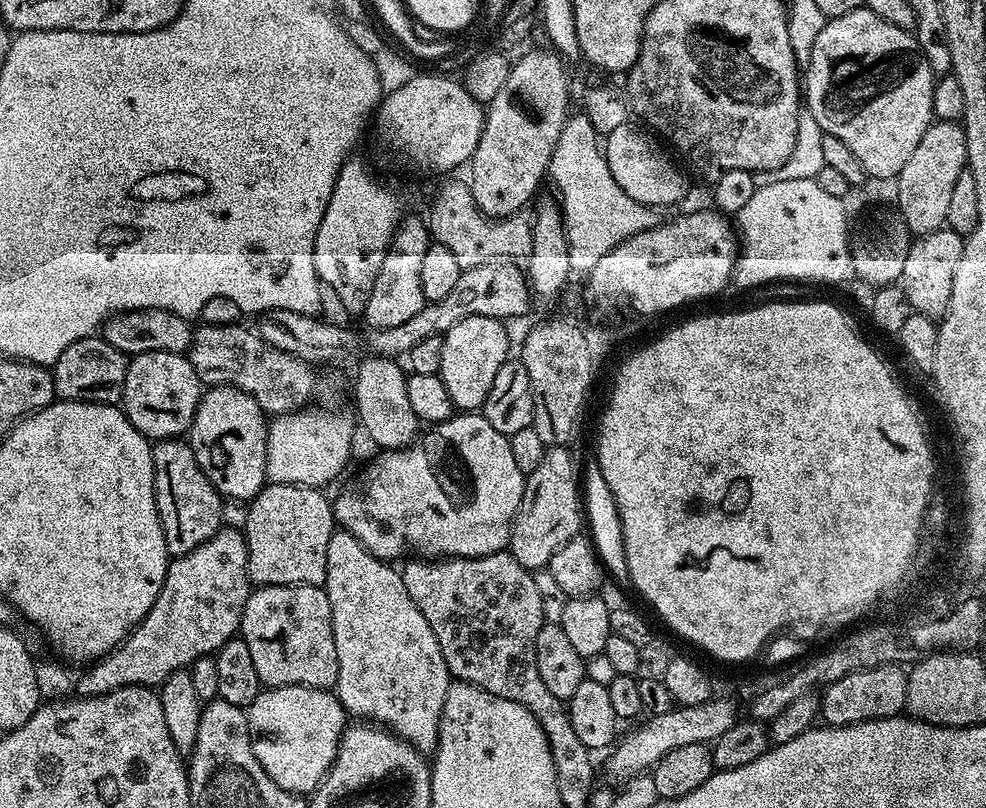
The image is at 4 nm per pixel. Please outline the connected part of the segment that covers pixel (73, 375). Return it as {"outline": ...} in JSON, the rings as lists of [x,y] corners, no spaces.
{"outline":[[[100,334],[82,338],[74,342],[74,346],[66,346],[55,364],[51,365],[56,395],[62,400],[119,405],[124,399],[128,361],[129,357],[117,345],[115,348],[110,341],[103,340]]]}

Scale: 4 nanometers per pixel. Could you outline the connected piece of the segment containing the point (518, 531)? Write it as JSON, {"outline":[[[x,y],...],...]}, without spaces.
{"outline":[[[552,446],[545,451],[542,462],[538,462],[538,467],[533,472],[527,473],[524,482],[524,493],[522,502],[516,511],[516,517],[512,523],[512,533],[508,539],[508,548],[513,558],[515,558],[523,568],[529,570],[547,569],[550,558],[570,538],[574,538],[582,528],[582,476],[576,473],[576,460],[568,453],[569,449],[564,446]]]}

